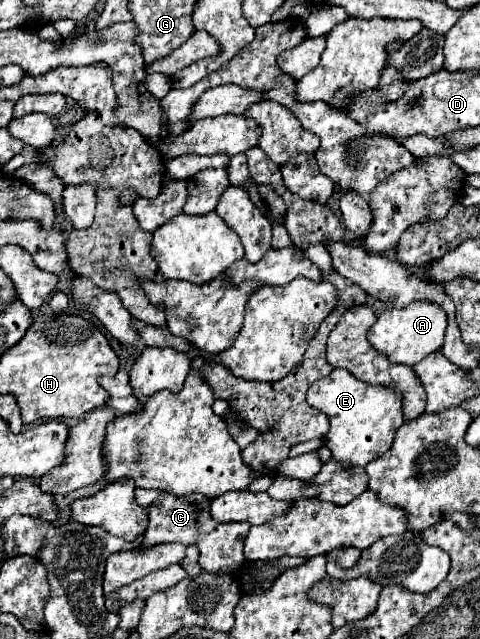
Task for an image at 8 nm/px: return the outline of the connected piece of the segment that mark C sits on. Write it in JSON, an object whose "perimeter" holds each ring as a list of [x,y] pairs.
{"perimeter":[[[160,493],[150,507],[150,523],[144,533],[142,549],[156,543],[192,543],[200,549],[200,565],[212,573],[238,573],[244,561],[244,541],[248,535],[248,523],[216,523],[210,517],[210,501],[202,495],[176,497],[170,493]]]}

